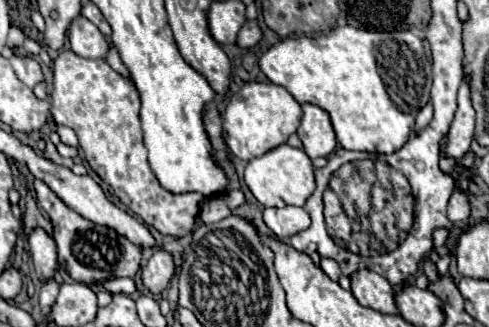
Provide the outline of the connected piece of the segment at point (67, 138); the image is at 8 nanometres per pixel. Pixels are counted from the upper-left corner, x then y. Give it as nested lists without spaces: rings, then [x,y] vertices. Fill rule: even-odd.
[[[57,125],[56,128],[56,131],[60,136],[61,142],[69,146],[78,147],[79,144],[77,135],[71,128],[64,125]]]

